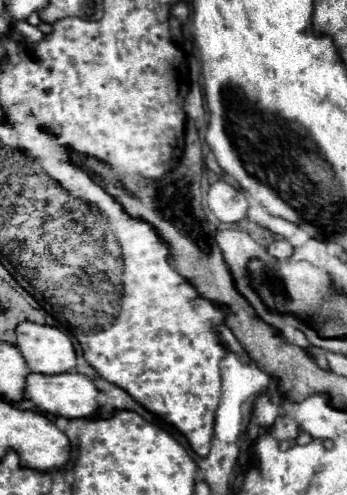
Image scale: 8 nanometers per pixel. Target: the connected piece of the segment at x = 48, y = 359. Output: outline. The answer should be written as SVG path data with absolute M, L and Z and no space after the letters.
M22 322L16 328L18 342L28 368L38 374L64 374L76 368L76 352L68 334L54 326Z

